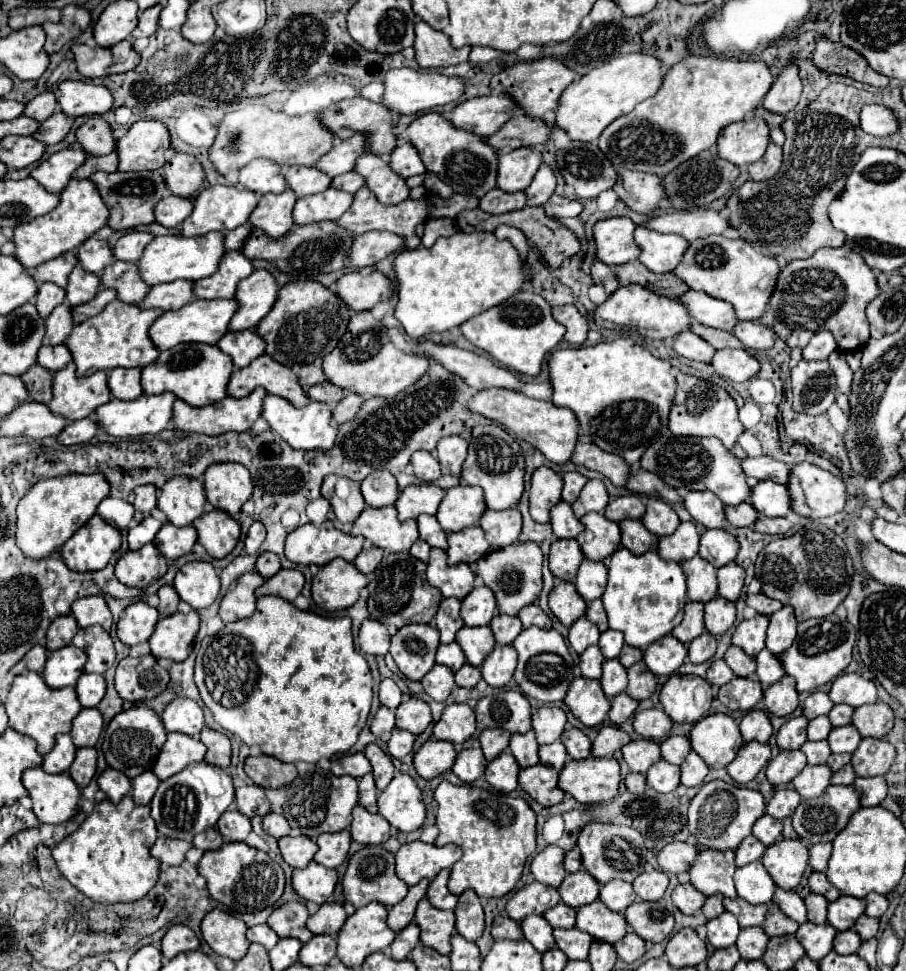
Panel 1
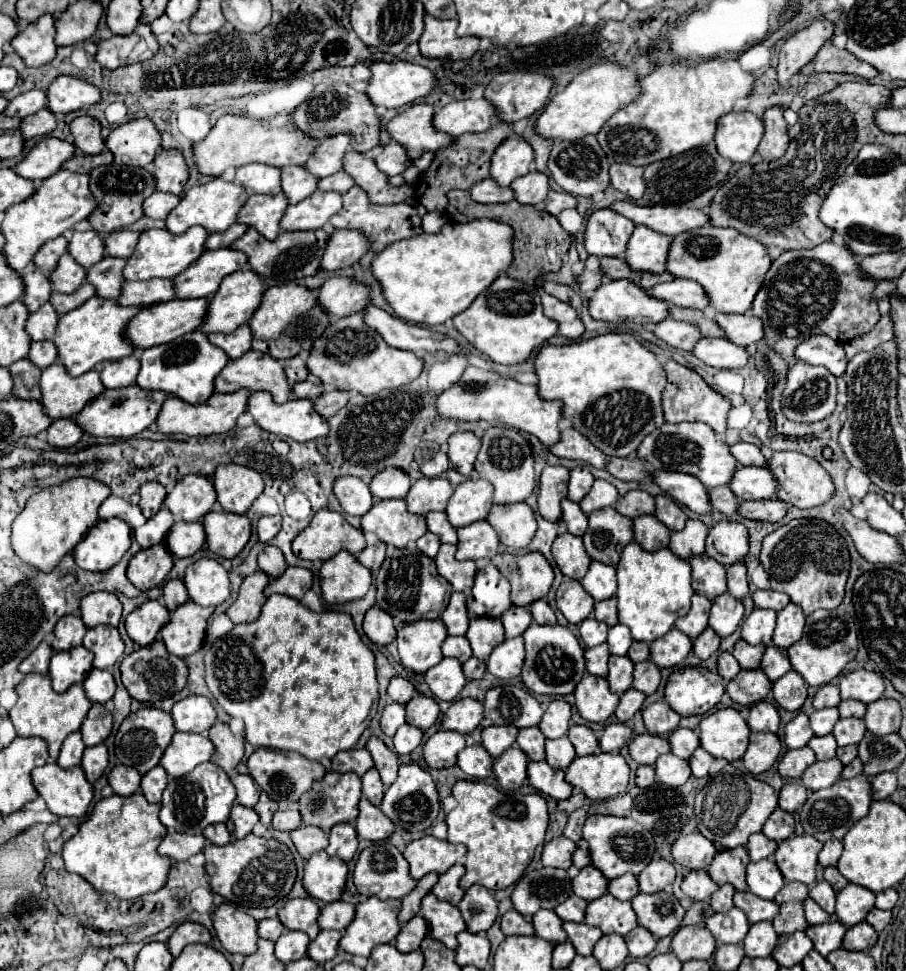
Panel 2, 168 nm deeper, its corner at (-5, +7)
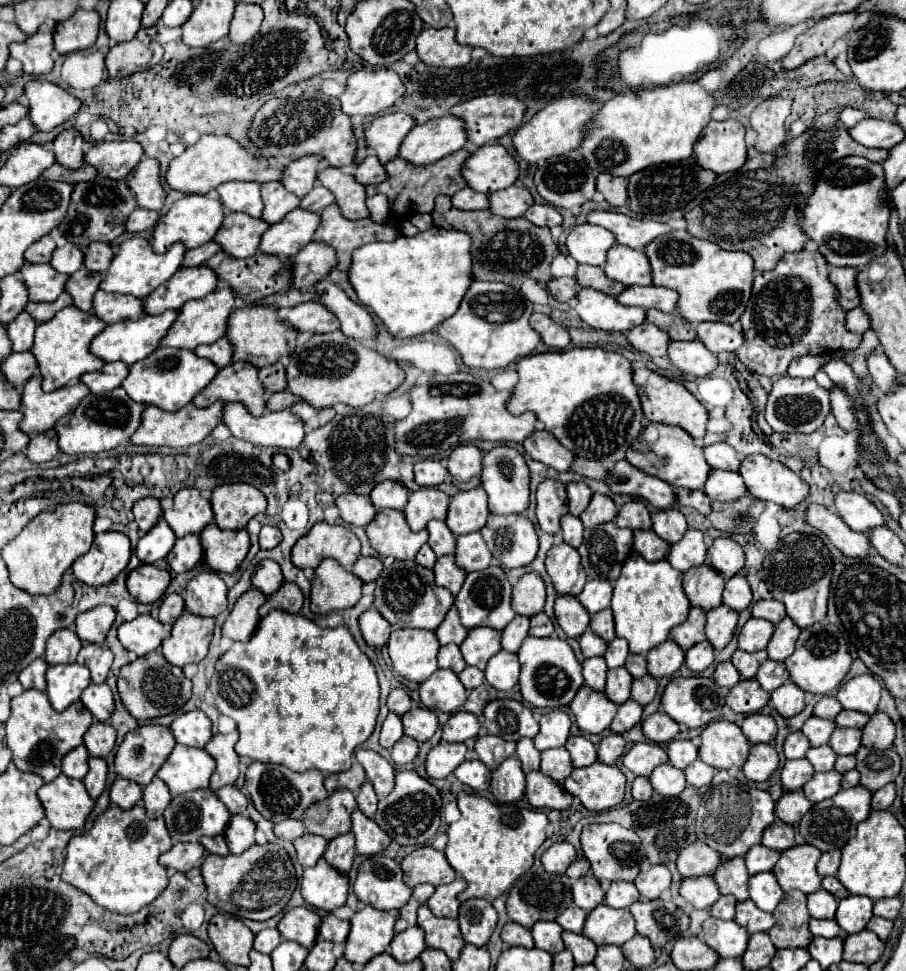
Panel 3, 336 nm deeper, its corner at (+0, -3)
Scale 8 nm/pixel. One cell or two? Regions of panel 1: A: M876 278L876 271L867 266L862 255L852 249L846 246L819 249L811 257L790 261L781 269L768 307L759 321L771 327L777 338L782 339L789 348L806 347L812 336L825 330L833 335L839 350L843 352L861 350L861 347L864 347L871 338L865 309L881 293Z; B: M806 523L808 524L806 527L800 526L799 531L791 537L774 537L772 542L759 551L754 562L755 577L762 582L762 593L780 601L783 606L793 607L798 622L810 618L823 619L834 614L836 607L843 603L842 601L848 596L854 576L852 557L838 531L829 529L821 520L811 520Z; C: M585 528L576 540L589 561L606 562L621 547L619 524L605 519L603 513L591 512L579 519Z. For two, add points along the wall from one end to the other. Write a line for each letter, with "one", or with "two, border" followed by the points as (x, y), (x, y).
A: one
B: one
C: one

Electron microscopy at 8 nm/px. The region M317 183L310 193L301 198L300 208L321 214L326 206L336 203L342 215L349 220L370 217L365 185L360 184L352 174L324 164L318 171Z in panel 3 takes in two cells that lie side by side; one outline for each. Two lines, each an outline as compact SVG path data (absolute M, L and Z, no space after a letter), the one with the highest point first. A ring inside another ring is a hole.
M324 164L318 171L317 183L334 193L335 203L340 207L344 217L349 220L370 217L370 210L366 205L365 185L360 184L352 174L346 174L340 168Z
M317 184L310 193L301 198L299 207L310 210L310 212L316 212L316 214L321 214L322 210L326 209L326 206L333 203L335 203L334 193L327 190L322 184Z

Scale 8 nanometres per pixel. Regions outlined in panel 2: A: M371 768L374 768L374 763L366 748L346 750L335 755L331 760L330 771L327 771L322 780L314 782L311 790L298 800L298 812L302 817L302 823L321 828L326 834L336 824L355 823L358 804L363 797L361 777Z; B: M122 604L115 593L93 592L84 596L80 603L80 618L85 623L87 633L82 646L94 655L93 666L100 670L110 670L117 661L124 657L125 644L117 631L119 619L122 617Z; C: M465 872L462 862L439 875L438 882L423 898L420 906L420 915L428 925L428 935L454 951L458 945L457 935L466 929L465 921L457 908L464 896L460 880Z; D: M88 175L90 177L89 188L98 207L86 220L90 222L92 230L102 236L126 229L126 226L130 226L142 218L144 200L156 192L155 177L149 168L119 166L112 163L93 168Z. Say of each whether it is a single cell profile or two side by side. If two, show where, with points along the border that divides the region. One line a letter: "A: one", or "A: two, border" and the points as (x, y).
A: two, border (330, 771), (338, 771), (340, 773), (353, 771), (360, 777)
B: two, border (116, 627), (99, 624), (87, 629)
C: two, border (429, 891), (438, 899), (456, 905)
D: one

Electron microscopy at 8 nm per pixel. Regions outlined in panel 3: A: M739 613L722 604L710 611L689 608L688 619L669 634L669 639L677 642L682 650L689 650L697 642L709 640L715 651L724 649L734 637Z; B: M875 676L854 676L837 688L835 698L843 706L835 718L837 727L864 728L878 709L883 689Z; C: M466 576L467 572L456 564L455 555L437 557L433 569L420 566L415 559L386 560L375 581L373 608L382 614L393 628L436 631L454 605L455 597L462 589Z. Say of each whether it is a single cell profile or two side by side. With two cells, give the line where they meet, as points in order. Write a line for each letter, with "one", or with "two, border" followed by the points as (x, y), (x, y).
A: two, border (707, 611), (704, 624), (706, 639)
B: two, border (843, 709), (854, 709), (870, 715)
C: two, border (433, 569), (435, 582), (439, 586), (443, 586), (454, 597)

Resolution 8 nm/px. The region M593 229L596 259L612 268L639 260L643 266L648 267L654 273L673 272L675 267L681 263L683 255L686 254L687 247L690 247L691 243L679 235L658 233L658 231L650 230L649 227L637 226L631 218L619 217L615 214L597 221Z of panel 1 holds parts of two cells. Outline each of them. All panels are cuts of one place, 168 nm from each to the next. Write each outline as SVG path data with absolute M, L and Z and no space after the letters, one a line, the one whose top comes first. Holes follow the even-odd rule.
M610 215L593 226L597 260L615 267L639 260L640 248L634 239L636 226L627 216Z
M636 226L634 239L640 248L639 262L658 274L673 272L691 243L679 235L658 233L646 226Z

